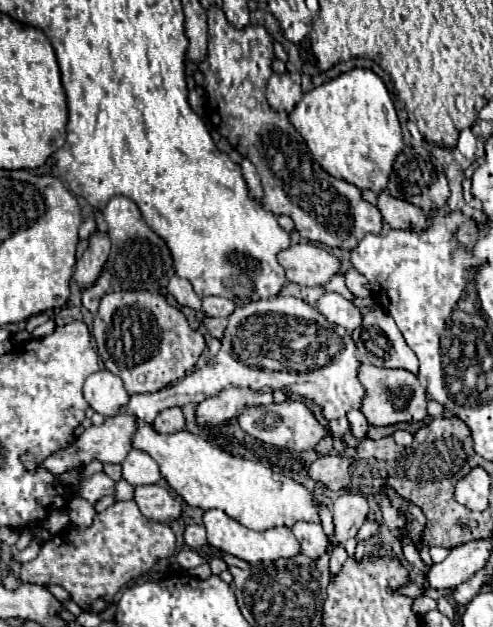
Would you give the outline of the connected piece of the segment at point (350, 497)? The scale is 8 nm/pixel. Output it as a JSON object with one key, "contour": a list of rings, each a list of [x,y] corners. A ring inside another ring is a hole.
{"contour":[[[344,492],[332,506],[334,526],[336,526],[336,542],[344,542],[350,536],[356,536],[360,526],[364,524],[370,512],[368,498],[360,492]]]}

